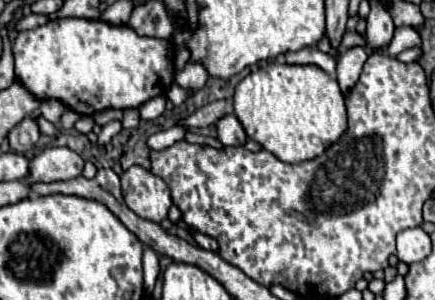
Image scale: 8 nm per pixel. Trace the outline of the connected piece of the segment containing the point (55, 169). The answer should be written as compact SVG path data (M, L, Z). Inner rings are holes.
M52 146L42 150L30 162L30 176L26 182L56 182L80 176L84 160L70 148Z

